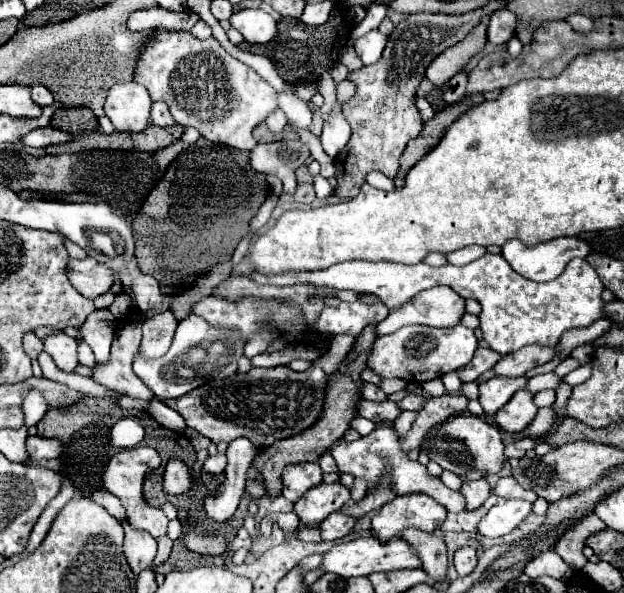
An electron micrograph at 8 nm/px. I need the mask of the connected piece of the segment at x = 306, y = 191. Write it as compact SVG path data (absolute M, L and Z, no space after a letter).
M303 183L303 185L297 185L297 191L293 193L295 201L303 203L303 205L311 205L313 199L315 199L315 191L313 191L313 185L309 183Z

